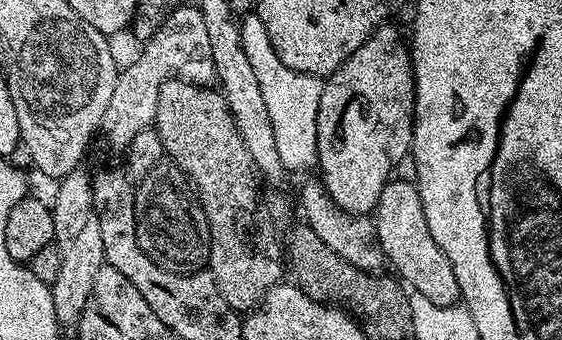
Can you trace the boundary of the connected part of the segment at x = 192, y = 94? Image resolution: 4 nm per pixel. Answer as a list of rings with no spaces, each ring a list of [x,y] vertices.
[[[168,78],[159,88],[159,104],[155,108],[155,129],[159,140],[163,140],[163,148],[169,147],[174,157],[193,175],[198,183],[201,198],[204,199],[208,211],[207,224],[211,232],[211,252],[208,256],[207,269],[215,280],[220,295],[233,310],[248,312],[254,309],[265,297],[266,292],[278,285],[282,279],[283,246],[273,235],[274,223],[267,217],[266,211],[257,203],[258,175],[251,156],[247,152],[247,144],[243,144],[243,136],[235,128],[235,122],[225,102],[225,95],[220,89],[209,86],[196,86],[183,78]]]

